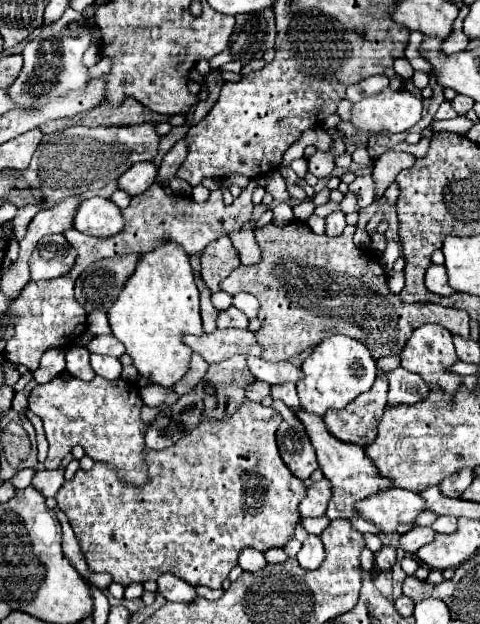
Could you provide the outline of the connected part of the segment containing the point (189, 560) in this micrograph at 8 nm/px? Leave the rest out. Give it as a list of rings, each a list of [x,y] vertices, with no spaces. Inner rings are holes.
[[[247,399],[241,405],[241,409],[235,415],[231,415],[229,419],[203,421],[191,433],[187,433],[179,443],[175,443],[173,447],[161,449],[161,451],[149,449],[145,453],[145,463],[149,465],[149,481],[143,487],[125,485],[121,479],[117,479],[117,471],[111,465],[105,465],[105,463],[95,463],[91,471],[81,471],[79,469],[71,481],[63,483],[63,487],[57,491],[55,499],[57,499],[57,507],[69,517],[69,523],[71,523],[71,527],[73,527],[77,539],[79,539],[79,545],[81,545],[81,551],[83,551],[83,555],[87,559],[89,569],[95,571],[95,573],[111,573],[113,581],[121,583],[123,587],[127,587],[131,583],[145,583],[149,579],[157,581],[159,575],[173,573],[175,577],[183,579],[185,583],[189,583],[193,587],[205,585],[209,589],[221,589],[221,583],[229,577],[229,571],[237,565],[237,557],[239,557],[241,549],[253,547],[253,549],[265,553],[267,549],[273,549],[273,547],[285,547],[293,539],[293,531],[295,531],[297,523],[301,521],[297,505],[305,497],[307,487],[305,487],[305,483],[301,479],[293,477],[293,473],[285,467],[285,463],[283,463],[281,455],[279,455],[277,441],[275,441],[275,431],[277,431],[279,425],[281,425],[279,411],[275,411],[273,407],[263,407],[261,403],[253,403],[253,401]]]

